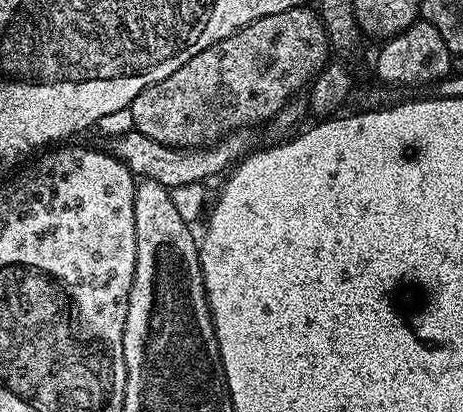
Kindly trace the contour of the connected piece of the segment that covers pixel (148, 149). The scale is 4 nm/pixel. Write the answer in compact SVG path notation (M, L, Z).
M132 128L129 129L129 134L124 134L117 140L114 153L121 162L126 164L126 168L132 171L133 175L141 179L158 180L158 184L172 191L182 184L207 183L208 178L214 177L215 174L222 173L223 175L231 171L249 154L260 150L261 146L262 141L256 128L230 132L225 138L219 138L213 146L193 146L191 148L158 144L158 140L150 140L150 136Z

